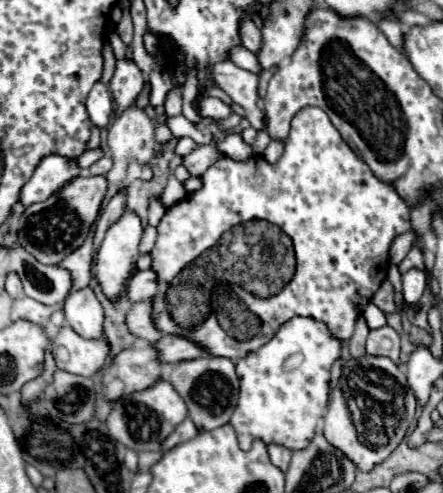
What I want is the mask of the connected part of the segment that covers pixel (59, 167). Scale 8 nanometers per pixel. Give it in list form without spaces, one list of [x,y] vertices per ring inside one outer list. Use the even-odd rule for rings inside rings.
[[[52,154],[40,160],[32,178],[20,190],[20,202],[24,206],[32,206],[36,202],[44,202],[52,192],[60,190],[72,178],[78,176],[78,162]]]

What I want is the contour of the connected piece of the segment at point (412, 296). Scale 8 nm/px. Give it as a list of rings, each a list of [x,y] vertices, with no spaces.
[[[408,270],[402,276],[402,284],[404,284],[404,300],[408,304],[414,304],[420,300],[422,292],[426,290],[426,272],[422,270]]]

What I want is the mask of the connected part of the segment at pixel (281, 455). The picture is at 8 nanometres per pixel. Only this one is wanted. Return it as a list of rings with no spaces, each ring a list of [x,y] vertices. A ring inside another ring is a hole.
[[[268,444],[268,454],[270,454],[272,464],[286,472],[286,468],[288,468],[288,464],[290,464],[290,454],[292,454],[292,452],[290,452],[286,446],[280,446],[280,444]]]

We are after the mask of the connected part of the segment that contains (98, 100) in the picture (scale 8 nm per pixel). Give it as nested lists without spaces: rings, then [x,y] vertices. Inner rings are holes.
[[[102,82],[94,84],[94,88],[92,88],[92,92],[88,94],[88,100],[86,100],[86,110],[88,110],[90,120],[98,128],[108,126],[114,108],[112,108],[112,96],[110,96],[106,84],[102,84]]]

